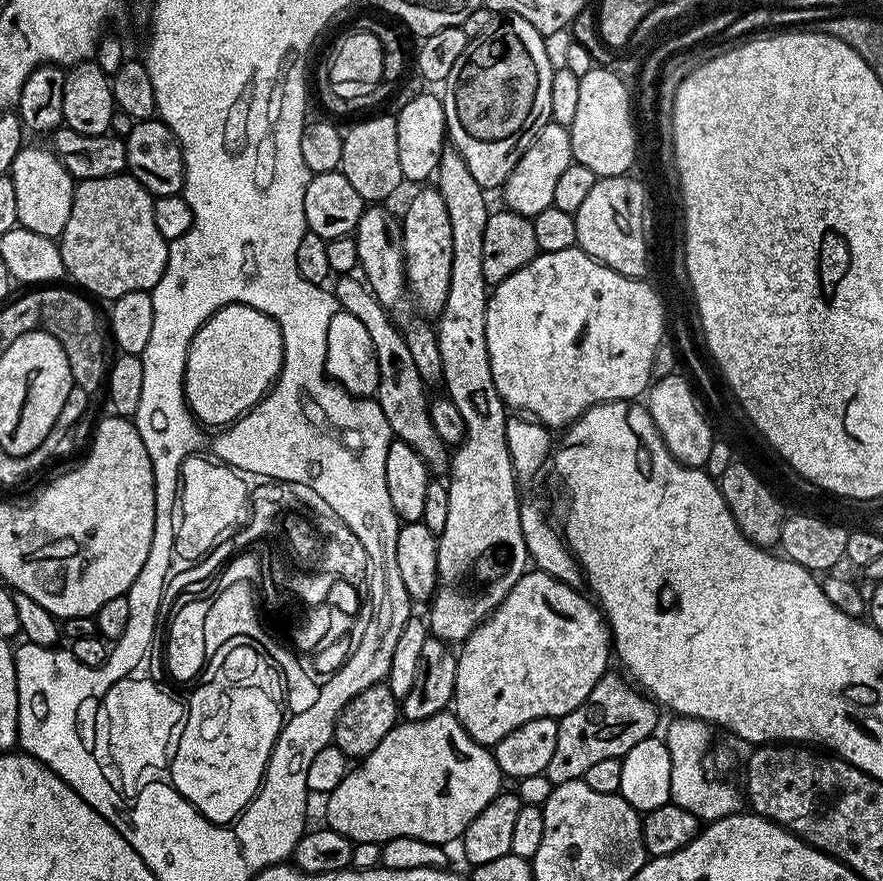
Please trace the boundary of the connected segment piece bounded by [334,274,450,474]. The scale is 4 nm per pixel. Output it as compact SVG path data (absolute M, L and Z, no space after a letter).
M352 274L341 275L334 287L334 295L337 305L358 318L369 331L378 368L378 386L374 399L382 406L382 414L386 414L386 422L390 422L393 437L406 442L408 446L414 446L425 466L433 473L443 473L450 464L450 448L442 442L442 438L438 438L438 430L434 430L434 422L430 422L429 389L418 374L417 364L406 346L402 331L388 315L387 309L378 302L367 283L356 278Z

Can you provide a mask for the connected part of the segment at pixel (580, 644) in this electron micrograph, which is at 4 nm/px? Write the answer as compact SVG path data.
M529 570L492 615L459 645L454 715L478 744L495 746L510 730L518 730L518 726L534 718L559 718L570 714L570 710L584 703L592 687L609 671L612 634L604 613L584 594L558 582L558 578L550 578L550 574Z

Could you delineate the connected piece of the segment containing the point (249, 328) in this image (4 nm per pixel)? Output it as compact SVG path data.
M228 307L228 312L220 312L200 336L196 336L196 344L192 344L192 356L188 356L188 400L192 400L192 408L204 416L204 420L232 420L236 412L244 412L252 400L261 400L273 384L276 383L284 361L284 343L282 330L274 318L262 314L262 310L253 307Z

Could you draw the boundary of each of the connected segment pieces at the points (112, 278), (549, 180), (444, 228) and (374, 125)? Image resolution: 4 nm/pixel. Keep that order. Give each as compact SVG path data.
M131 174L90 178L77 183L70 218L66 218L64 233L58 238L58 243L65 273L73 276L85 293L93 297L101 296L105 302L111 302L122 294L147 292L162 278L168 261L168 241L158 234L153 199L152 193L146 191Z
M547 123L540 133L530 142L526 154L518 158L518 166L510 174L510 178L502 185L507 211L517 212L526 217L542 214L542 210L552 207L554 189L558 177L566 171L566 166L573 164L572 134L561 124Z
M434 186L421 187L418 198L410 203L408 209L402 215L404 226L404 275L408 277L408 290L415 307L421 313L439 314L448 297L450 290L450 266L454 245L450 238L450 214L446 212L446 202L442 200L442 194Z
M395 115L372 116L369 120L360 120L352 129L344 132L342 142L342 158L340 159L339 172L358 190L358 194L365 202L384 202L393 189L404 180L402 166L398 162L398 126Z

